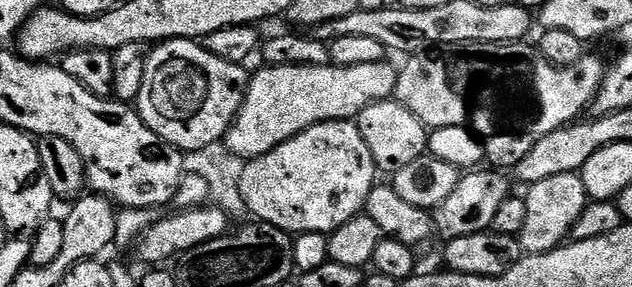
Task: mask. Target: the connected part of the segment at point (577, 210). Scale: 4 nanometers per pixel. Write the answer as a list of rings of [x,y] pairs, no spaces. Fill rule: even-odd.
[[[579,173],[538,180],[538,184],[527,187],[523,197],[526,200],[526,224],[522,224],[518,237],[524,254],[545,254],[565,245],[578,216],[582,216],[582,208],[586,208],[590,201]]]

